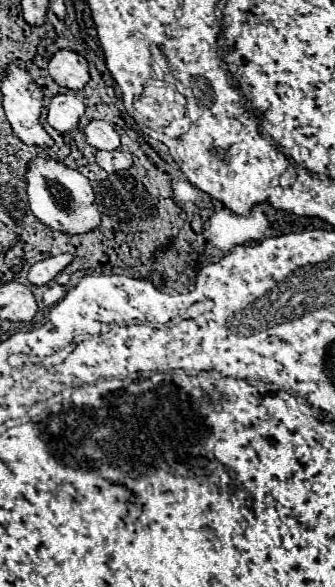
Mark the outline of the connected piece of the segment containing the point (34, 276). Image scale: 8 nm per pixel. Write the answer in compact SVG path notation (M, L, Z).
M61 253L61 255L55 255L55 257L49 257L49 259L43 259L39 263L35 263L31 269L29 269L29 283L31 285L45 285L49 283L51 279L55 279L57 273L61 273L75 257L69 255L69 253Z

